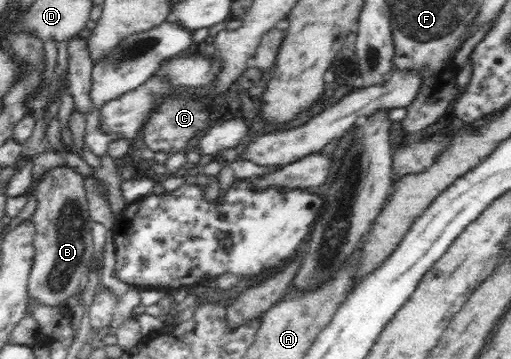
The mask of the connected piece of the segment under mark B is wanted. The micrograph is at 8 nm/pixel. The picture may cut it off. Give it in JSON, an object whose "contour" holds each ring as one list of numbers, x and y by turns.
{"contour":[[56,167,43,178,35,193,36,211,31,217,36,228,34,257,29,274,28,294,46,305,64,303,74,296,82,283,87,266,94,253,84,178,74,169]]}

